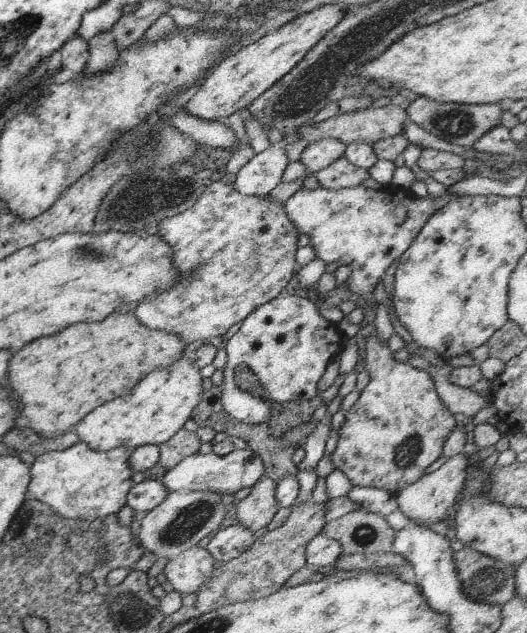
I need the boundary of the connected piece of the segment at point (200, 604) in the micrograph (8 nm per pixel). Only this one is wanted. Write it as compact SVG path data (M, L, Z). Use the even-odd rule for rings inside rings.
M313 501L291 506L291 514L282 526L255 539L249 550L237 558L216 567L197 593L196 608L201 615L227 605L269 596L285 587L285 580L308 565L306 546L322 532L327 521L326 510L326 503Z

